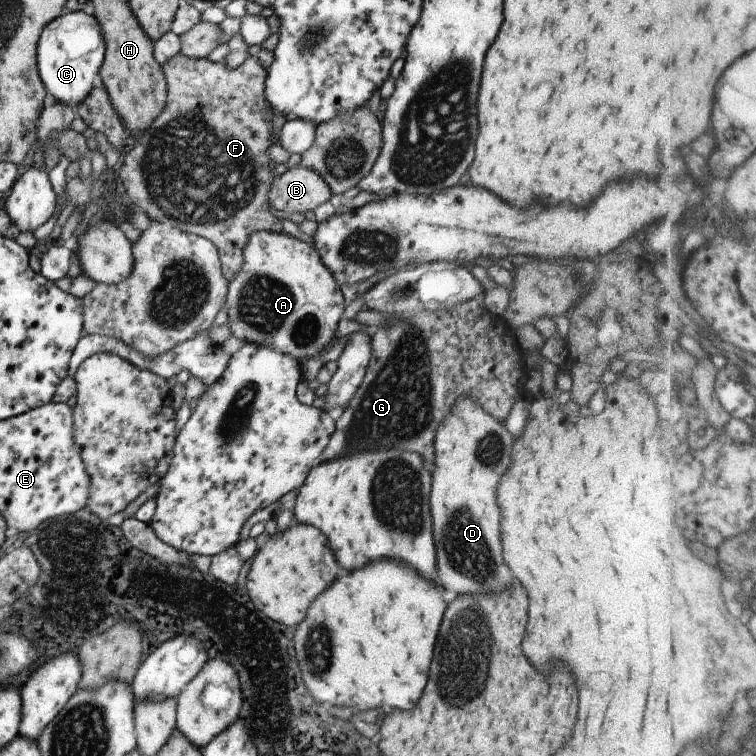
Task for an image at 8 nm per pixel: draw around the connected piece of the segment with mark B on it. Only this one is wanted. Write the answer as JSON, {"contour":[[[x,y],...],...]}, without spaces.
{"contour":[[[297,165],[276,176],[267,189],[269,206],[281,212],[305,213],[331,198],[325,181],[308,168]]]}

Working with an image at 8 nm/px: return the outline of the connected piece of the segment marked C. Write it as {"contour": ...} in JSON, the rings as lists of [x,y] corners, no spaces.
{"contour":[[[70,11],[57,16],[41,29],[36,40],[36,69],[45,92],[49,92],[58,103],[74,108],[98,82],[104,52],[105,43],[93,14]]]}

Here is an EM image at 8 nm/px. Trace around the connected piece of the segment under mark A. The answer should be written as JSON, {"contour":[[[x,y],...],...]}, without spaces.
{"contour":[[[257,231],[248,236],[242,248],[240,270],[228,281],[224,302],[230,336],[247,343],[265,345],[303,363],[319,354],[335,336],[337,322],[343,316],[342,292],[315,249],[283,232]]]}

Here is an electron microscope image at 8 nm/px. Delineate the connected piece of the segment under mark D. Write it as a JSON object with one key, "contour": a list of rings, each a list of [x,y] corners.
{"contour":[[[457,396],[452,407],[437,425],[433,437],[433,469],[430,472],[431,518],[433,518],[433,544],[437,548],[437,580],[455,594],[497,592],[511,582],[511,572],[501,560],[499,546],[499,508],[495,500],[495,486],[501,472],[509,464],[509,452],[514,438],[484,408],[470,396]]]}

